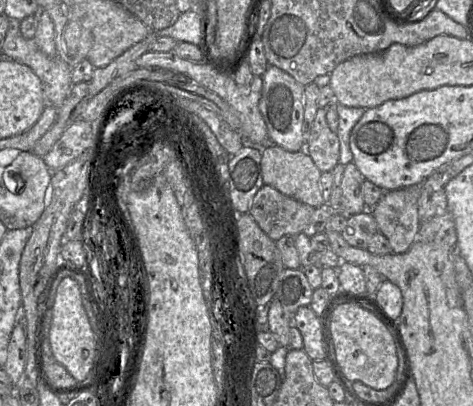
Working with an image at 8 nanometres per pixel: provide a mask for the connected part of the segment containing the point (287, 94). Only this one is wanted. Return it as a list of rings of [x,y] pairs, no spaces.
[[[269,66],[262,76],[259,110],[265,121],[269,143],[289,152],[300,151],[304,144],[304,87],[285,71]]]

